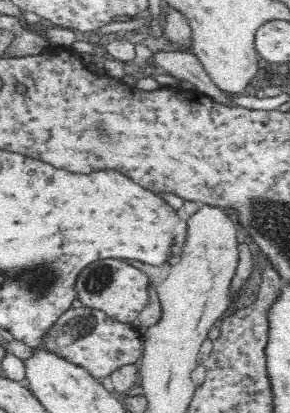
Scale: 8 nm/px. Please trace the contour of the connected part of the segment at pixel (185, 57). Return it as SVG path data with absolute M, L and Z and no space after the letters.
M158 51L154 55L156 65L162 71L170 73L174 78L188 81L196 86L197 90L202 91L206 96L214 98L217 102L230 104L231 101L224 96L213 80L208 76L207 71L199 60L190 52L181 51Z

